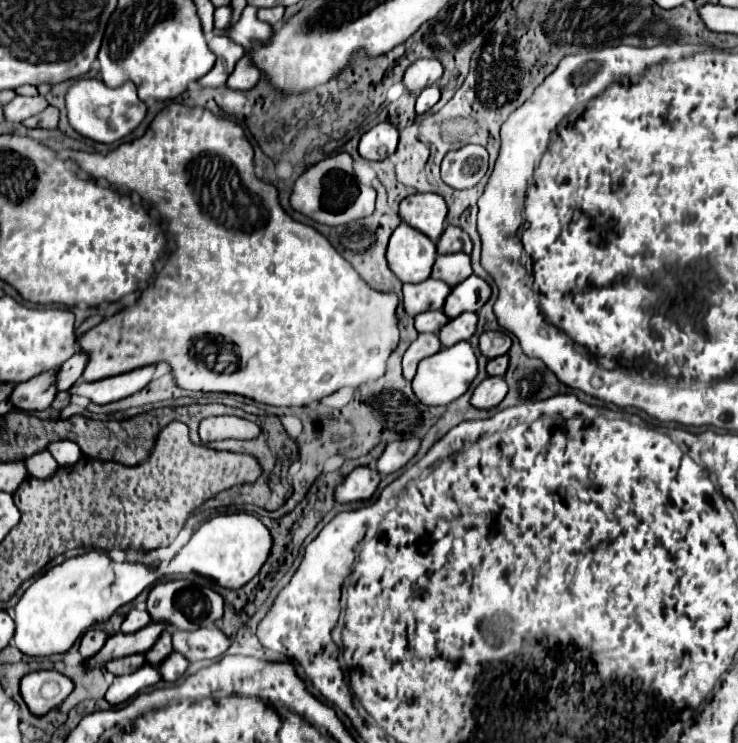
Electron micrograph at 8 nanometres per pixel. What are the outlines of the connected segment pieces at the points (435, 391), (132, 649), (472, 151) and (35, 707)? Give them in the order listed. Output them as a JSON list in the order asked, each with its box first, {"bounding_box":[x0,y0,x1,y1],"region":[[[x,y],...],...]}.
[{"bounding_box":[412,342,478,406],"region":[[[460,342],[456,346],[442,348],[434,356],[420,362],[418,372],[412,380],[412,390],[414,390],[416,398],[426,406],[446,406],[468,390],[468,386],[476,378],[476,374],[478,374],[478,364],[476,364],[474,350],[468,342]]]},{"bounding_box":[96,622,168,662],"region":[[[152,622],[134,634],[114,634],[106,640],[104,648],[96,654],[96,662],[110,662],[130,654],[146,654],[148,648],[152,648],[152,644],[158,640],[160,632],[164,632],[166,628],[168,628],[166,624]]]},{"bounding_box":[442,144,488,190],"region":[[[466,144],[442,160],[442,180],[456,190],[476,186],[488,170],[488,152],[480,144]]]},{"bounding_box":[20,670,72,716],"region":[[[54,670],[32,672],[20,682],[20,694],[34,716],[44,716],[50,710],[60,708],[72,690],[72,680]]]}]

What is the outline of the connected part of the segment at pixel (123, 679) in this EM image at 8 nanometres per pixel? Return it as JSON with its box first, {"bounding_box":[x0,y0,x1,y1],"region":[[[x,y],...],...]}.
{"bounding_box":[106,664,160,706],"region":[[[144,664],[140,670],[126,674],[126,676],[116,676],[114,682],[110,684],[108,692],[106,692],[106,700],[112,706],[120,706],[128,700],[132,700],[136,694],[140,694],[142,690],[154,686],[156,682],[160,682],[160,674],[156,668],[152,668],[150,664]]]}

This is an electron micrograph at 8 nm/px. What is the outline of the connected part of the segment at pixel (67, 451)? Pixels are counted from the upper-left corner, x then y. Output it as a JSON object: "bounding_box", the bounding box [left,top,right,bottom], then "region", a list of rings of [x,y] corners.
{"bounding_box":[48,440,82,466],"region":[[[58,440],[48,446],[48,452],[60,466],[72,466],[82,458],[82,452],[76,442],[72,440]]]}

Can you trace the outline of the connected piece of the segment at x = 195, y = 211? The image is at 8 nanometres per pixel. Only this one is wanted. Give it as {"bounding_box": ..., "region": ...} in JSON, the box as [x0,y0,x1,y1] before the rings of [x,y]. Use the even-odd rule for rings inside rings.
{"bounding_box":[70,104,398,406],"region":[[[170,104],[170,106],[166,106],[162,112],[158,112],[158,116],[152,120],[152,124],[148,126],[148,130],[144,132],[144,136],[140,136],[140,138],[136,138],[136,140],[132,140],[132,142],[122,142],[116,150],[110,150],[108,154],[98,154],[98,152],[76,152],[76,150],[72,150],[72,152],[70,152],[70,158],[78,164],[80,170],[84,170],[86,174],[90,174],[94,180],[96,180],[96,178],[106,178],[108,184],[118,186],[118,188],[126,188],[128,192],[136,192],[136,194],[140,194],[142,200],[148,200],[148,202],[160,212],[160,216],[168,222],[168,232],[174,236],[174,242],[176,242],[176,250],[168,256],[166,266],[164,266],[164,268],[158,272],[158,276],[148,284],[148,288],[142,292],[142,296],[136,300],[134,306],[116,312],[114,316],[102,320],[98,326],[90,328],[88,332],[76,336],[76,346],[78,346],[78,350],[82,350],[82,352],[88,356],[88,364],[86,364],[86,368],[84,368],[82,380],[86,380],[86,382],[96,382],[96,380],[110,378],[110,376],[116,376],[116,374],[126,374],[126,372],[136,370],[136,368],[140,368],[140,366],[150,366],[150,364],[166,362],[166,364],[170,364],[170,368],[172,368],[172,372],[174,372],[174,380],[176,380],[176,384],[178,384],[180,388],[184,388],[184,390],[200,390],[200,392],[234,392],[234,394],[242,394],[242,396],[248,396],[248,398],[252,398],[252,400],[256,400],[256,402],[264,402],[264,404],[270,404],[270,406],[308,406],[310,402],[318,402],[318,400],[322,400],[322,398],[334,394],[334,392],[340,390],[342,386],[358,388],[360,384],[364,384],[364,382],[368,382],[368,380],[378,380],[380,376],[384,376],[384,372],[386,372],[386,360],[388,360],[388,356],[392,354],[392,350],[396,348],[396,344],[398,344],[398,326],[396,326],[396,306],[398,306],[398,296],[392,294],[392,292],[390,292],[390,294],[384,294],[384,292],[376,292],[376,290],[368,288],[368,286],[364,284],[364,280],[360,280],[360,276],[356,274],[356,270],[354,270],[354,268],[352,268],[352,266],[350,266],[350,264],[348,264],[348,262],[346,262],[346,260],[332,248],[332,244],[328,244],[328,240],[326,240],[318,230],[314,230],[312,226],[300,224],[300,222],[292,220],[286,212],[282,212],[282,206],[280,206],[280,202],[278,202],[278,190],[276,190],[270,182],[258,180],[256,174],[254,174],[254,150],[252,150],[250,142],[246,140],[244,130],[242,130],[240,126],[236,126],[234,122],[228,122],[228,120],[224,120],[224,118],[214,116],[214,114],[212,114],[210,110],[206,110],[206,108],[186,108],[186,106],[182,106],[182,104]]]}

